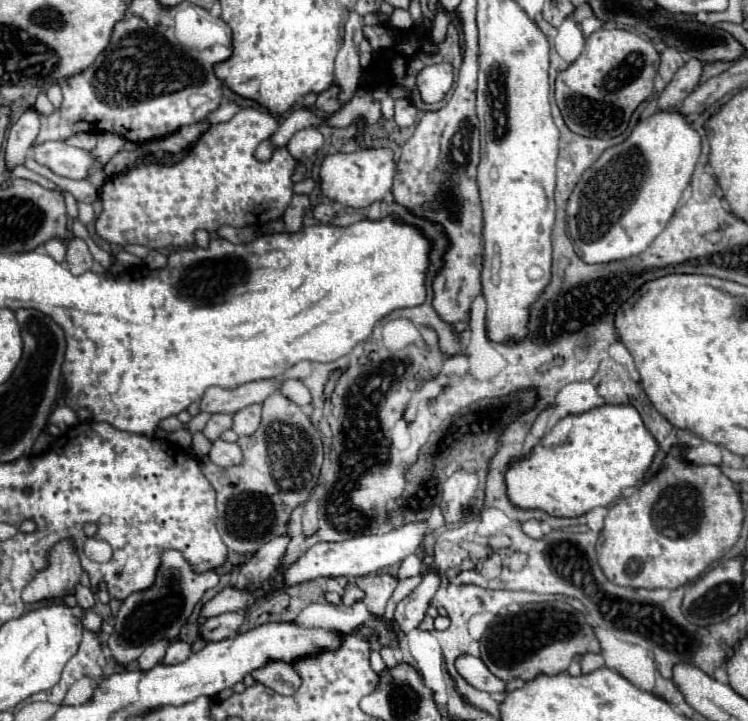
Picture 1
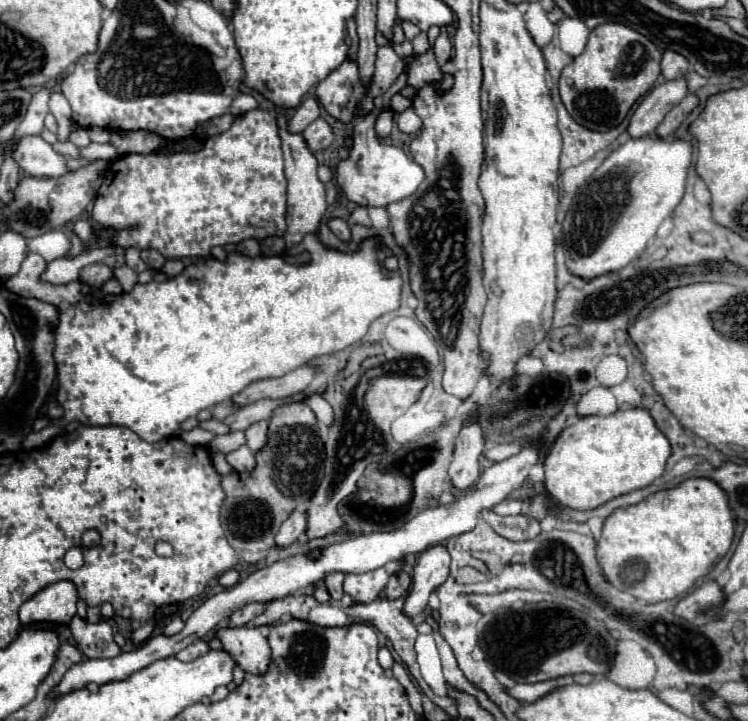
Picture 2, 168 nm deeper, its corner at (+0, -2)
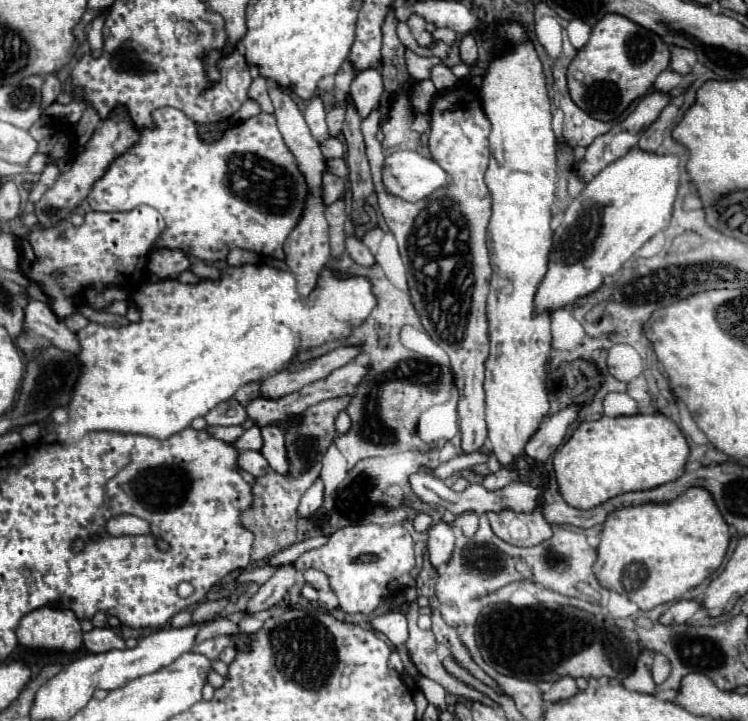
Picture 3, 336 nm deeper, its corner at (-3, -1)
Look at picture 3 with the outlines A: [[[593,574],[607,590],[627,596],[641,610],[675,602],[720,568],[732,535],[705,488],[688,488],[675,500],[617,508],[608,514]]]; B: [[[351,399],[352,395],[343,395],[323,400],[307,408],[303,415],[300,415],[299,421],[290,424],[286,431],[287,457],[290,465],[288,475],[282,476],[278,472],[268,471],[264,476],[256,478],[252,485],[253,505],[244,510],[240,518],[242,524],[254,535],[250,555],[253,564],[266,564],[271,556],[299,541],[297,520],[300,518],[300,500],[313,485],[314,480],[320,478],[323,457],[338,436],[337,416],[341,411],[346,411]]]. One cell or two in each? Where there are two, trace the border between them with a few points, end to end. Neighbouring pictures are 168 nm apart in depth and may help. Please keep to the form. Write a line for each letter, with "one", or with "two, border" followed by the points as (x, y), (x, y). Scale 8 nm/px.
A: one
B: one

